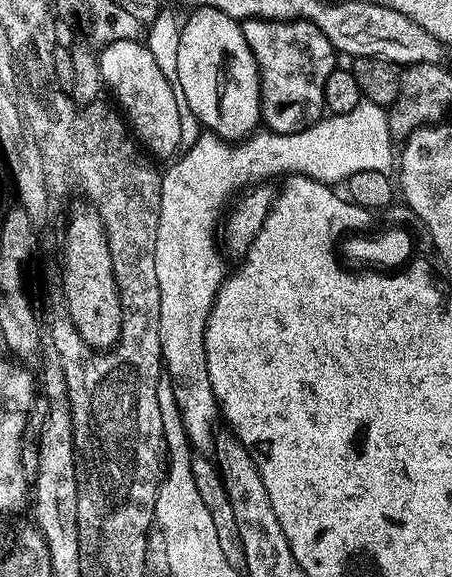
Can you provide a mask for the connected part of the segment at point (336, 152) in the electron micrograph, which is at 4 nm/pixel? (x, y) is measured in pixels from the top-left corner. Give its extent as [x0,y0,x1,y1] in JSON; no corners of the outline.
[155,106,395,452]

